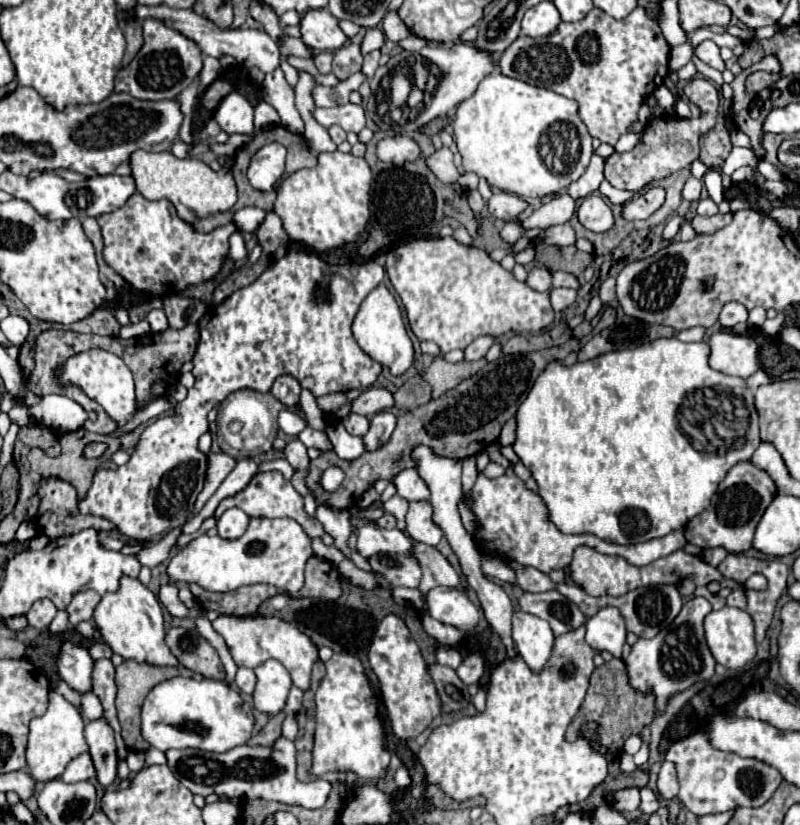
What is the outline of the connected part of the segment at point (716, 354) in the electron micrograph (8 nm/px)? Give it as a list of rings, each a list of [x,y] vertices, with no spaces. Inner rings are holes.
[[[719,331],[709,337],[711,357],[709,365],[725,375],[747,379],[759,369],[757,343],[747,335],[735,335],[731,331]]]

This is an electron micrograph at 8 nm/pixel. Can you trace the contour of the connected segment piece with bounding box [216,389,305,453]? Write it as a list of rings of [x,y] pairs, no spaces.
[[[253,389],[235,391],[219,407],[219,415],[217,415],[216,421],[217,437],[223,437],[227,441],[227,445],[237,449],[237,451],[249,451],[249,453],[251,451],[259,451],[269,441],[273,441],[277,437],[277,431],[279,431],[277,415],[283,409],[289,409],[291,413],[299,415],[301,419],[305,419],[305,413],[303,413],[303,409],[299,405],[283,407],[271,393],[259,393],[259,391],[253,391]]]

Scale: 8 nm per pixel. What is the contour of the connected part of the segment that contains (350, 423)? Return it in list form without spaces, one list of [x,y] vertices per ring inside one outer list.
[[[349,413],[341,423],[351,435],[359,435],[359,437],[363,437],[369,429],[369,419],[363,415],[357,415],[357,413]]]

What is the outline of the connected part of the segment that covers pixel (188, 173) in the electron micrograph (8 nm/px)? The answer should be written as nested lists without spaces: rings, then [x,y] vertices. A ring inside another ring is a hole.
[[[139,151],[139,153],[131,155],[131,169],[133,169],[131,175],[137,183],[137,191],[145,199],[149,199],[149,201],[157,201],[157,199],[171,201],[177,209],[177,215],[187,223],[195,223],[197,219],[203,219],[203,217],[209,217],[209,215],[225,213],[237,203],[237,187],[235,187],[235,181],[231,177],[231,173],[223,171],[225,167],[221,167],[219,171],[213,171],[207,163],[203,163],[199,159],[189,159],[189,157],[177,159],[169,151],[163,151],[163,153],[143,153],[143,151]]]

